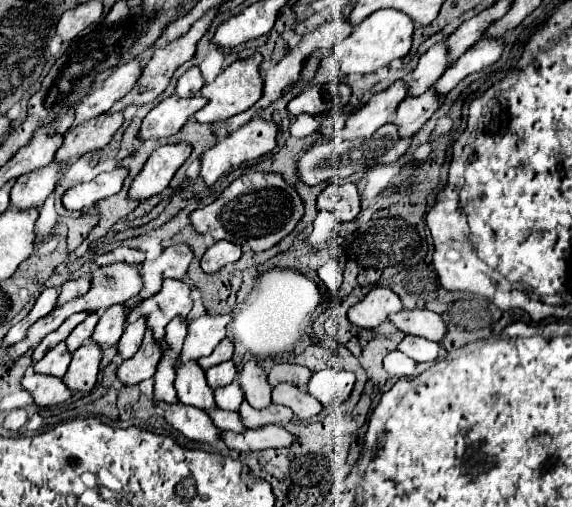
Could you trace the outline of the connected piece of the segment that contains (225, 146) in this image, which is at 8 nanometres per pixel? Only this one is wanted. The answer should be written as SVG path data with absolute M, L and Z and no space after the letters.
M261 117L251 119L249 123L239 127L229 137L219 139L211 149L207 149L201 155L201 173L199 173L199 177L203 179L203 183L207 187L211 187L229 169L235 169L235 167L239 167L243 163L251 163L251 161L263 157L265 153L269 153L275 147L275 135L277 135L277 125L273 121L263 121Z

